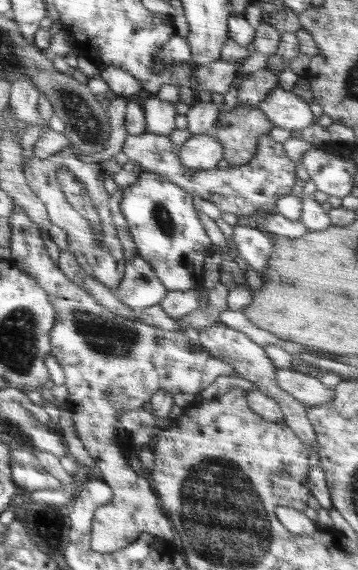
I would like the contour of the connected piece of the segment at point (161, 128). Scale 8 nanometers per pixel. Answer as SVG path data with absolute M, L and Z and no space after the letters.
M155 95L142 103L142 108L144 108L144 118L146 118L146 132L167 136L176 129L176 115L184 110L180 103L162 101Z

